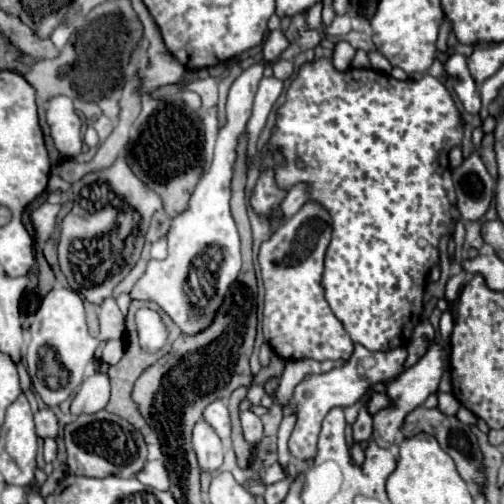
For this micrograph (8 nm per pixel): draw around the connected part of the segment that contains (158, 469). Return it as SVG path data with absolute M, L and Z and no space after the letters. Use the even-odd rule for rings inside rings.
M153 460L153 462L147 462L143 466L141 472L135 474L139 482L147 484L147 486L153 486L157 490L169 490L169 472L165 468L165 464L161 460Z

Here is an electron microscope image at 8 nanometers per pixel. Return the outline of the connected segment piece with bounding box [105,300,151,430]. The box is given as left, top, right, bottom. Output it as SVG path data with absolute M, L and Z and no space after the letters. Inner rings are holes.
M131 302L129 314L127 314L127 348L123 358L115 364L109 366L109 378L111 378L111 400L107 404L107 412L115 412L117 416L123 416L127 422L135 424L139 430L145 428L145 420L137 408L137 404L131 400L131 390L135 380L141 376L141 372L151 366L147 362L147 354L139 348L137 342L137 332L135 332L135 310L141 306L141 302Z

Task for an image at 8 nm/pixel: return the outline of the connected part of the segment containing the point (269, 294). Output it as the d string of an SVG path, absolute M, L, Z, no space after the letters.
M305 202L303 208L279 226L261 244L259 268L265 286L265 310L263 310L263 336L265 342L285 360L349 360L353 342L347 336L343 324L331 312L323 288L323 258L331 240L331 216L315 204Z

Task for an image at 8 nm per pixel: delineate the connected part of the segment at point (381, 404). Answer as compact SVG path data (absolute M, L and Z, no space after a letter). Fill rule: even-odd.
M373 392L369 398L365 398L365 406L367 406L367 412L373 416L375 412L379 412L383 408L389 408L391 398L385 392Z

